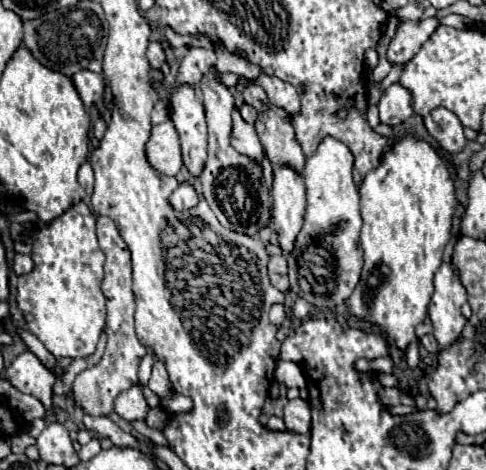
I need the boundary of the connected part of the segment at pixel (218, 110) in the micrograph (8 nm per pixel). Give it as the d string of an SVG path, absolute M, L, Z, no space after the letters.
M211 68L211 70L201 78L201 88L203 88L203 96L205 96L203 104L205 104L207 124L209 124L209 158L207 158L205 170L203 170L203 174L201 174L203 196L205 196L205 200L209 202L211 210L215 212L215 216L219 218L219 222L221 222L223 226L235 230L237 226L233 226L233 224L227 220L225 212L221 210L221 206L219 206L219 202L217 202L217 198L215 198L215 180L217 180L219 172L225 170L225 168L243 168L245 172L249 172L249 176L253 176L253 180L259 182L259 192L257 192L257 204L255 204L255 208L257 208L257 214L259 214L259 218L257 218L257 228L261 228L261 226L265 226L265 224L269 222L269 192L267 192L267 186L265 186L261 168L259 168L257 164L253 164L247 156L241 156L241 154L231 146L231 142L229 142L229 134L231 134L231 112L233 112L233 108L235 108L233 94L217 80L217 70L215 70L215 68Z

